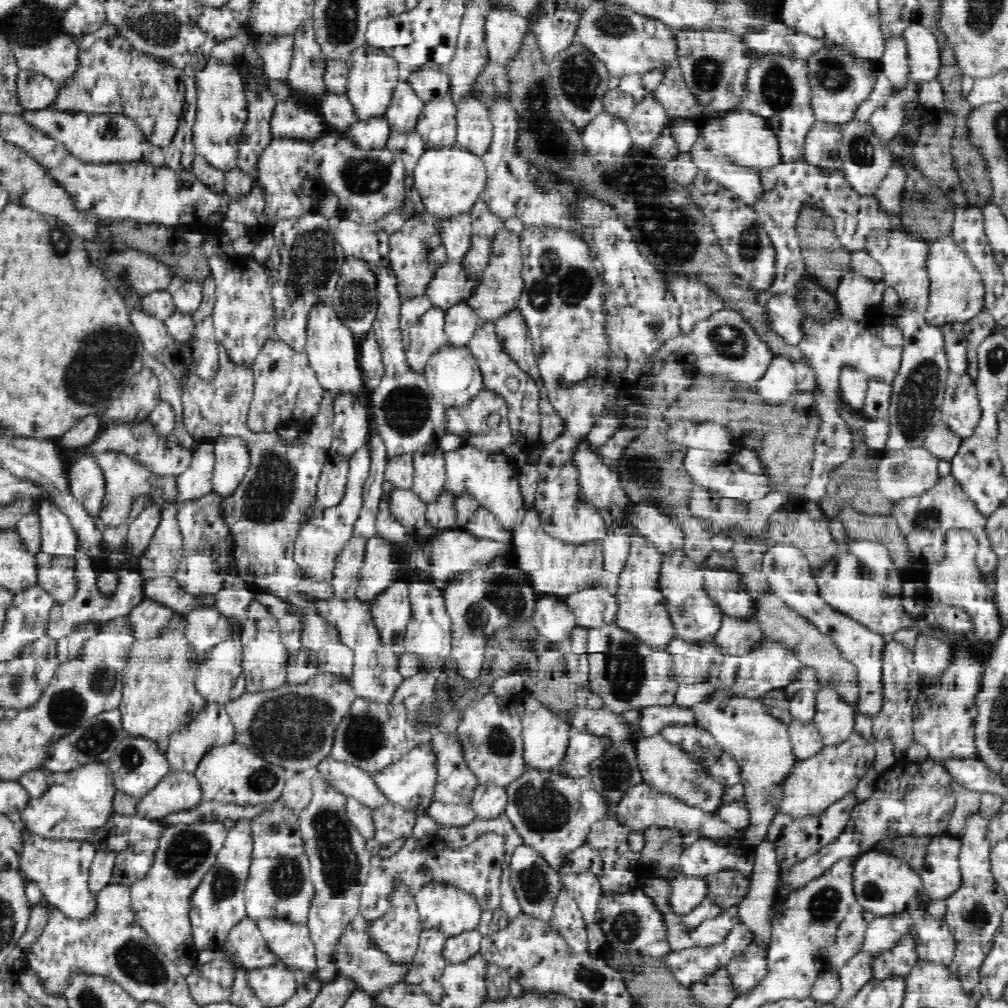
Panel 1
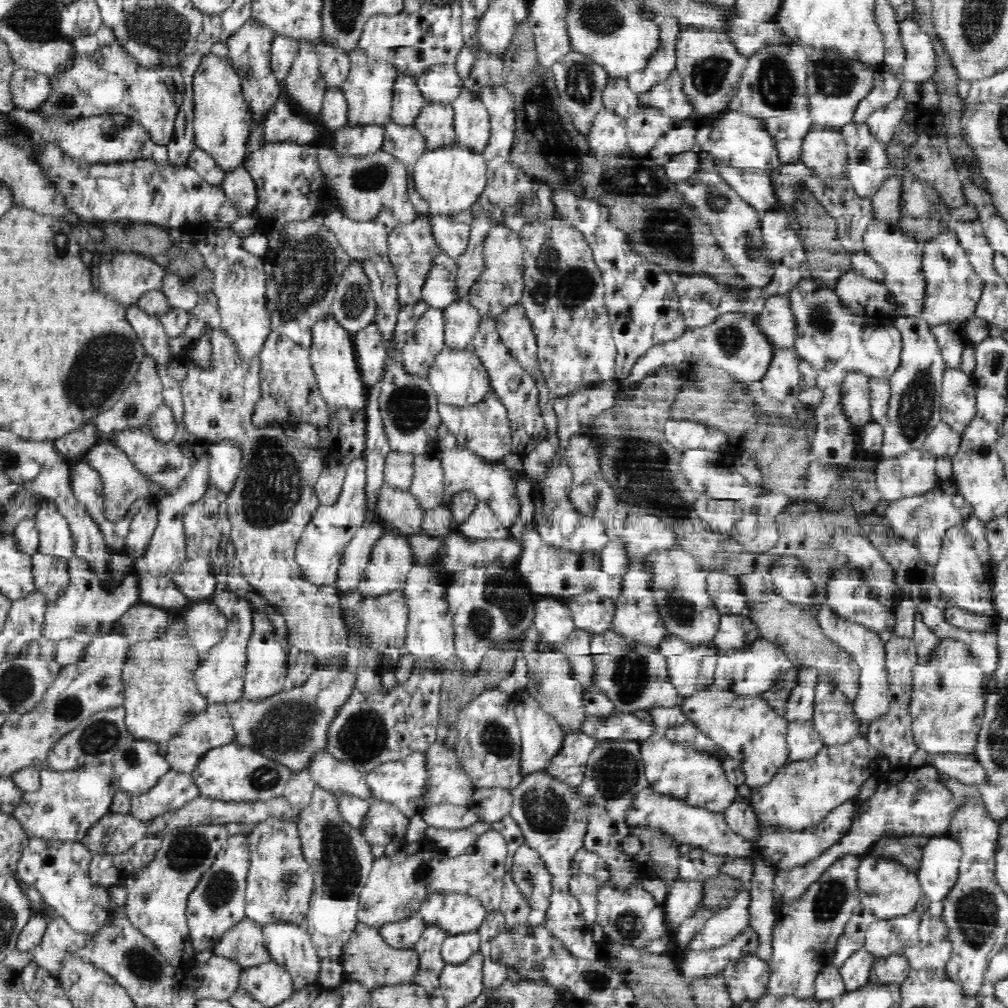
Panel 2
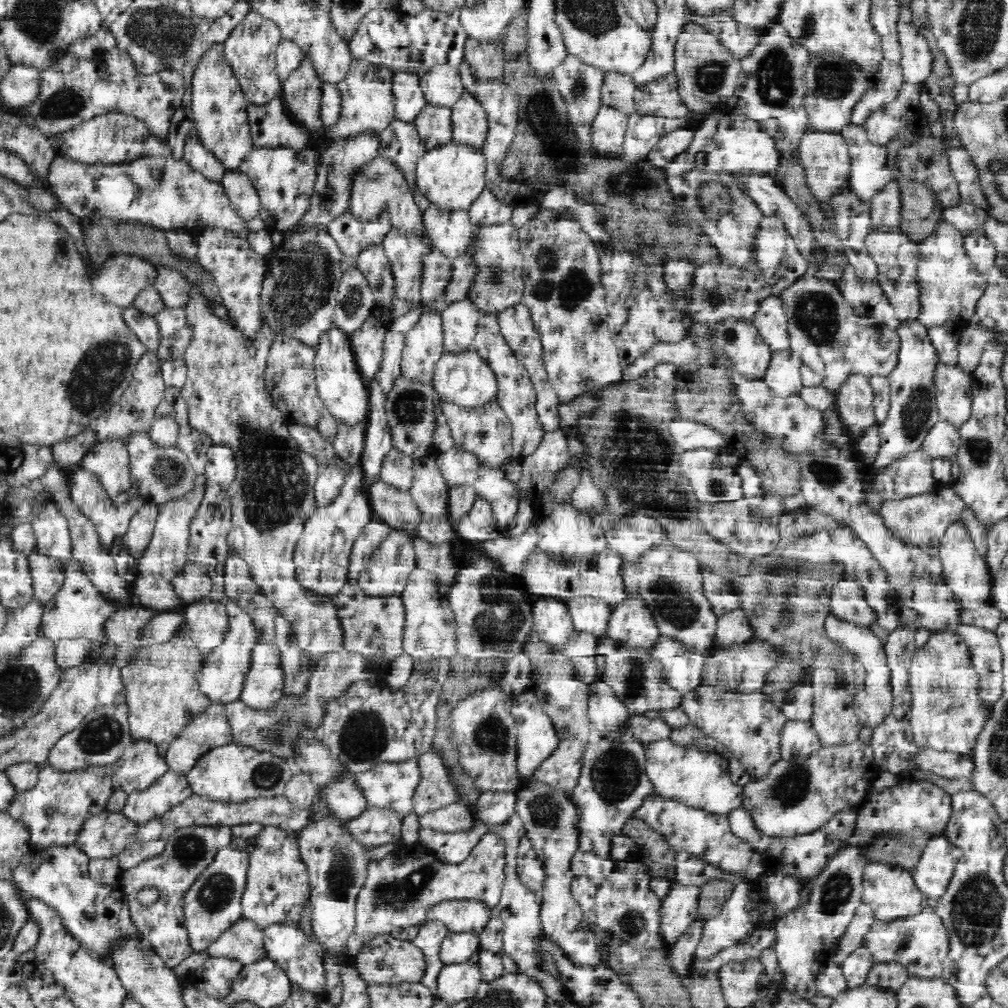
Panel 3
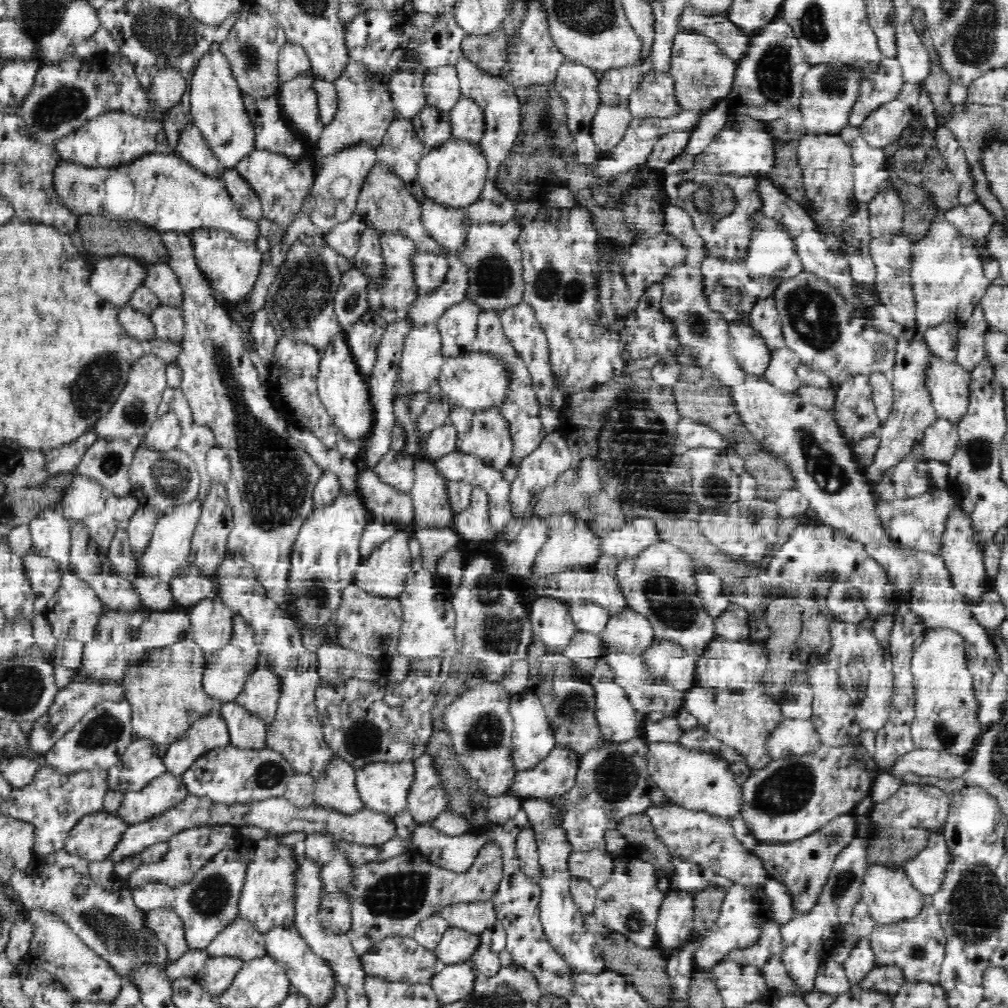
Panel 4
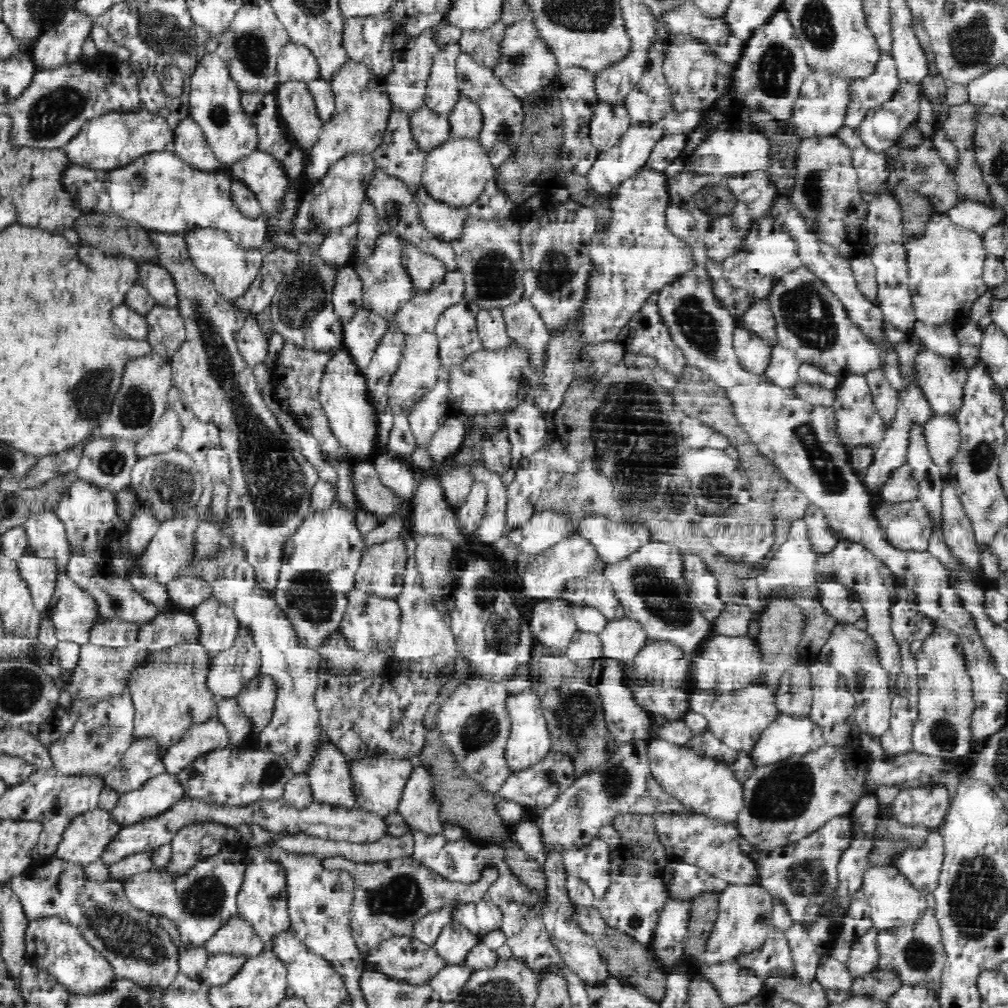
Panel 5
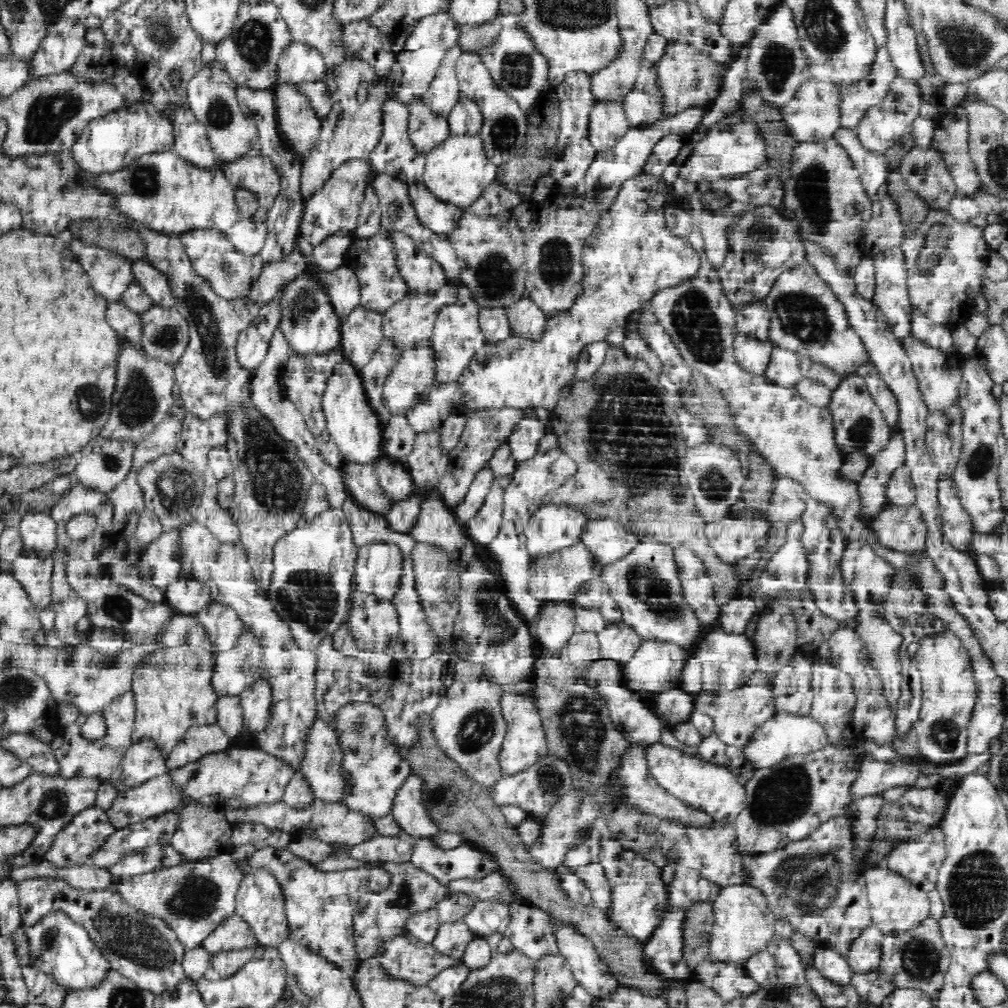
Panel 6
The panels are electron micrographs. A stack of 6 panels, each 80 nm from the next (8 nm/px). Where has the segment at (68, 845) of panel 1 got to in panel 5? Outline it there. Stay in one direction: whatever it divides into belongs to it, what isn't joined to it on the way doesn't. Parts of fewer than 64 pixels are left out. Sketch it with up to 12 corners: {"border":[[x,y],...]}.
{"border":[[35,858],[11,888],[28,923],[77,926],[117,977],[166,991],[182,948],[124,883]]}

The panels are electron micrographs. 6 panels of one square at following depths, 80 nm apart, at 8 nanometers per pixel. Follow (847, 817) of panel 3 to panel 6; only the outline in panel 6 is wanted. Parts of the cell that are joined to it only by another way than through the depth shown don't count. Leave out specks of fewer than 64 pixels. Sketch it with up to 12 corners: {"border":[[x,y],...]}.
{"border":[[846,815],[741,858],[741,884],[847,955],[873,924]]}

